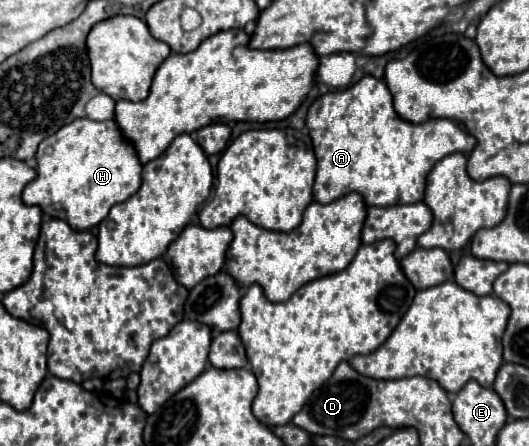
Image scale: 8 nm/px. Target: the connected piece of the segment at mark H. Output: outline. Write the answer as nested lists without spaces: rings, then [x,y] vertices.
[[[77,118],[69,126],[63,126],[57,134],[45,138],[37,150],[37,178],[29,182],[23,190],[23,202],[41,206],[45,214],[51,218],[65,220],[73,230],[89,230],[99,226],[111,206],[125,202],[133,196],[141,186],[141,170],[143,164],[139,162],[135,146],[123,136],[121,128],[115,120],[95,122],[89,118]]]

